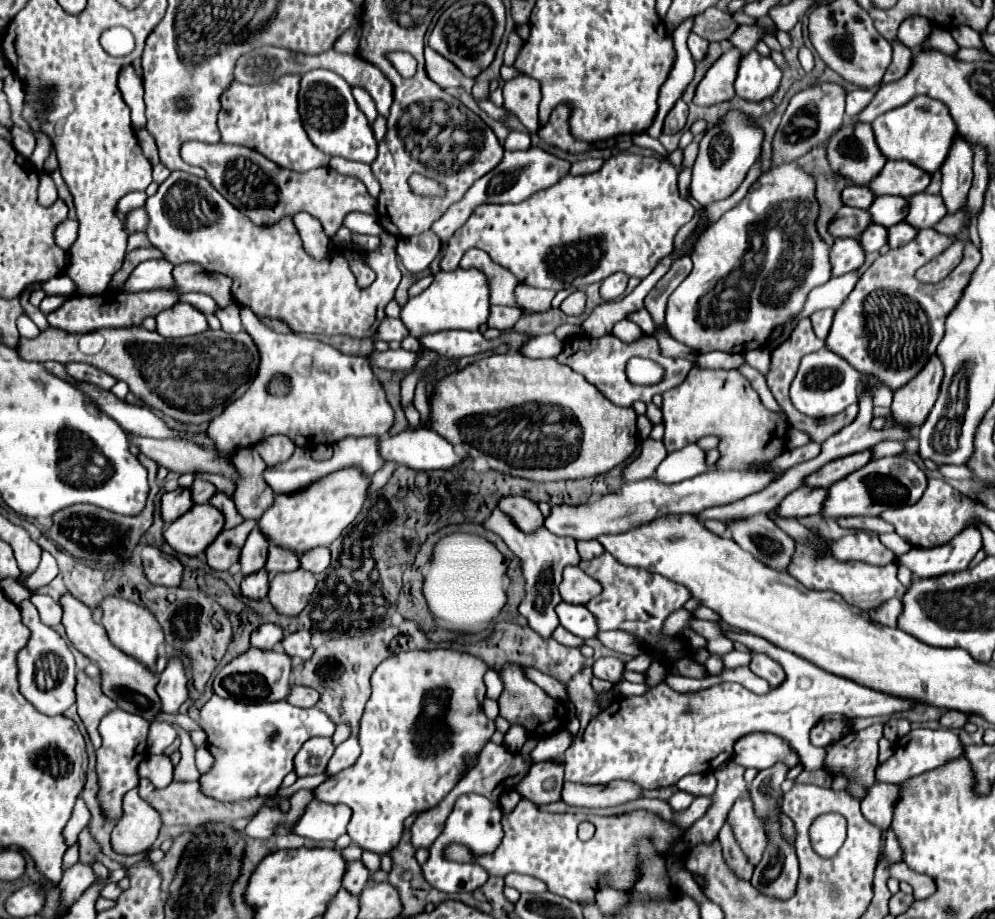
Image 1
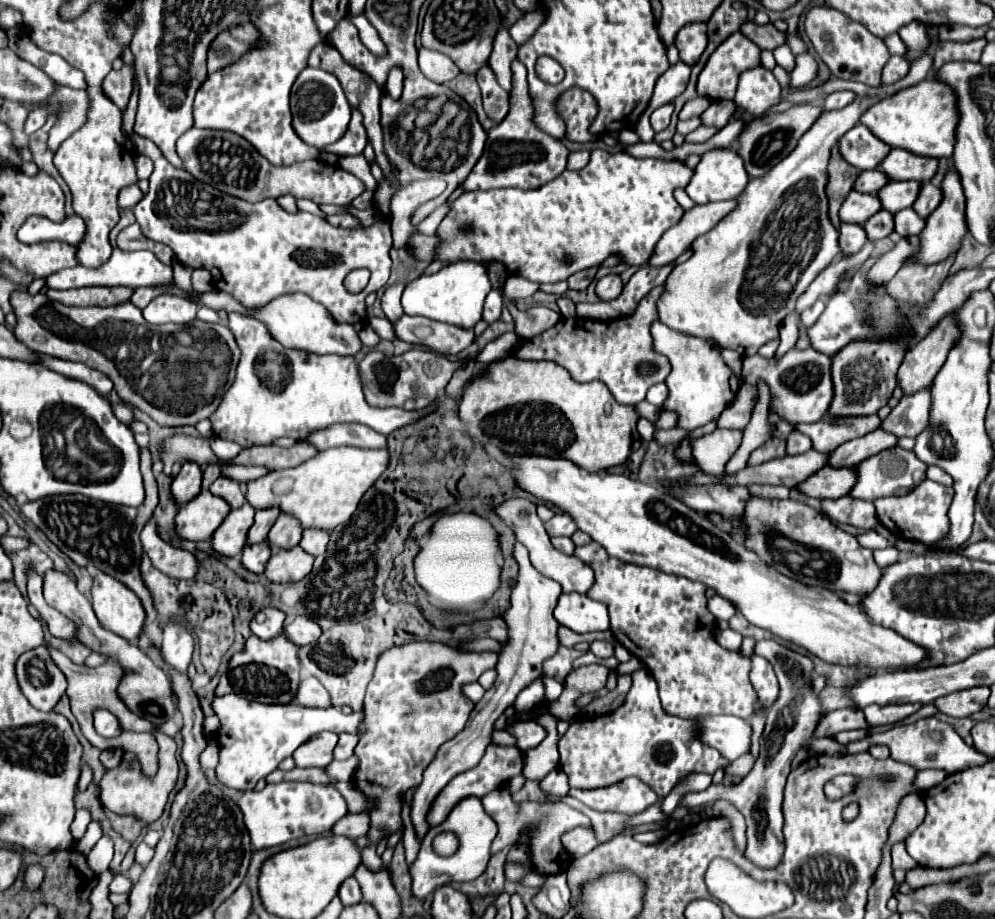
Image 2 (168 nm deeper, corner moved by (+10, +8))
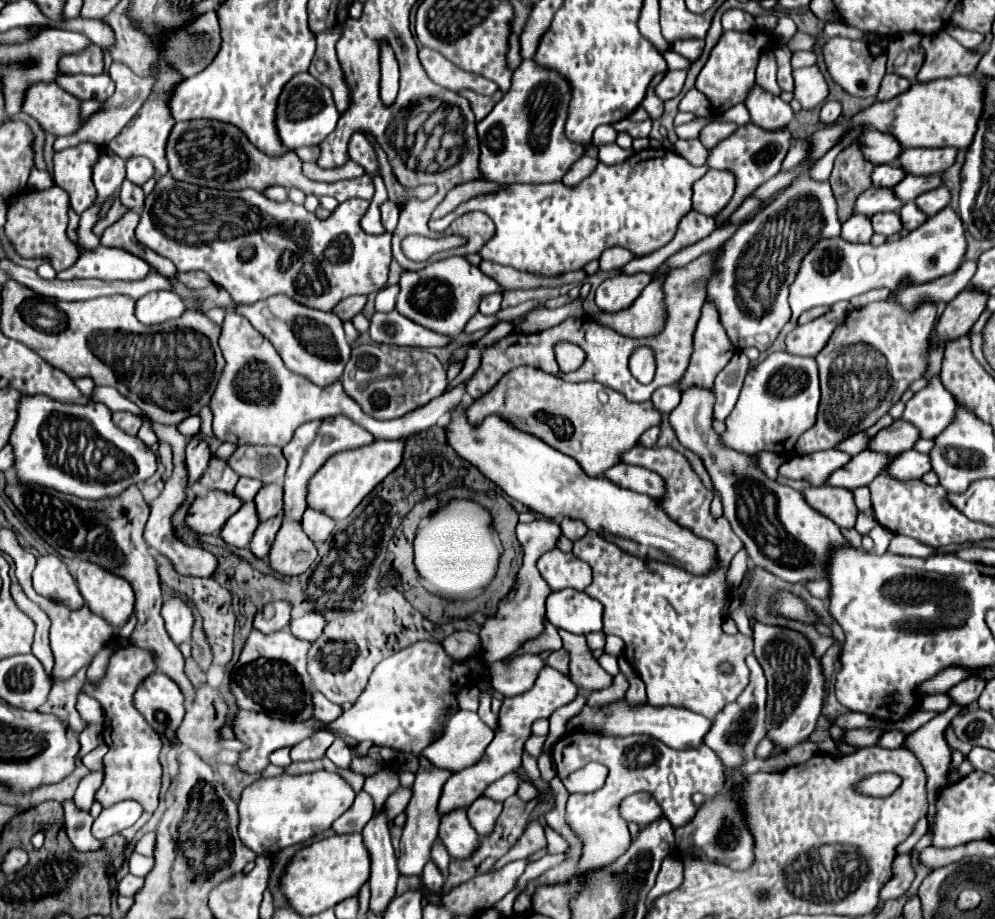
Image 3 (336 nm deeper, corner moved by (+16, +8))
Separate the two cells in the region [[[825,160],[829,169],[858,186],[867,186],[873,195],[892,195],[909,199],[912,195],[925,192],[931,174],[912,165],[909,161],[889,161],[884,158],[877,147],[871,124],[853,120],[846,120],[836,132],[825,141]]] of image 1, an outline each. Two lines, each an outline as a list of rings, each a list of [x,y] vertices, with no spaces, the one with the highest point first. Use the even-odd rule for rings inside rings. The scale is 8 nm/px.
[[[846,120],[836,132],[825,141],[825,160],[829,169],[858,186],[867,186],[887,163],[882,152],[877,147],[871,124],[853,120]]]
[[[889,161],[876,175],[867,188],[873,195],[892,195],[909,199],[912,195],[925,192],[931,180],[931,174],[912,165],[909,161]]]

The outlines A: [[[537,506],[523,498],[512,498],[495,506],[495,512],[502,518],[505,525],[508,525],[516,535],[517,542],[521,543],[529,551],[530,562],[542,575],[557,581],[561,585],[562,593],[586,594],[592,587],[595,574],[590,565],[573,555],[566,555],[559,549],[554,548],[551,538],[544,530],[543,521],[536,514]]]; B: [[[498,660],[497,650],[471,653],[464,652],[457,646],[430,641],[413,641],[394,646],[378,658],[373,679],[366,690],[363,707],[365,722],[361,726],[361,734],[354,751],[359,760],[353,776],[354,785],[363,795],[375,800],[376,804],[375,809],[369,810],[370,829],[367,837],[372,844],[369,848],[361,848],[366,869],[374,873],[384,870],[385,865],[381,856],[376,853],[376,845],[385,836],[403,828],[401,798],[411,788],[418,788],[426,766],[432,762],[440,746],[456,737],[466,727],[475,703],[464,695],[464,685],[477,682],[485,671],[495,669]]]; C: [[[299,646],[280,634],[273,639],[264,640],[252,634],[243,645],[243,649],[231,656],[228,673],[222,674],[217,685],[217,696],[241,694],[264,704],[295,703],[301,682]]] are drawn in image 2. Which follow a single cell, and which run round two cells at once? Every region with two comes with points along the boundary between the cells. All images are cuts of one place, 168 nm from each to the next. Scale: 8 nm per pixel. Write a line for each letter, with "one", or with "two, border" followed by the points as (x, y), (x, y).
A: one
B: one
C: one

